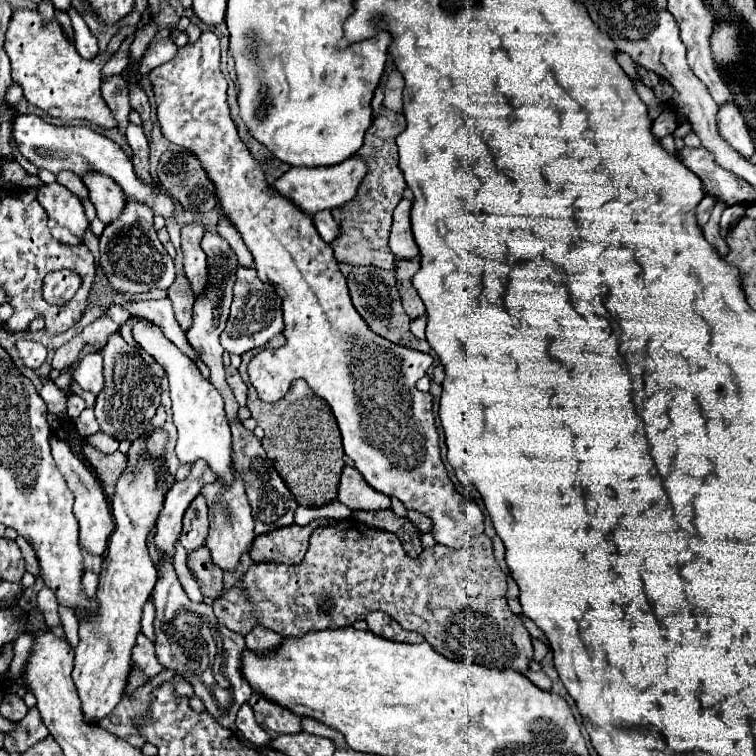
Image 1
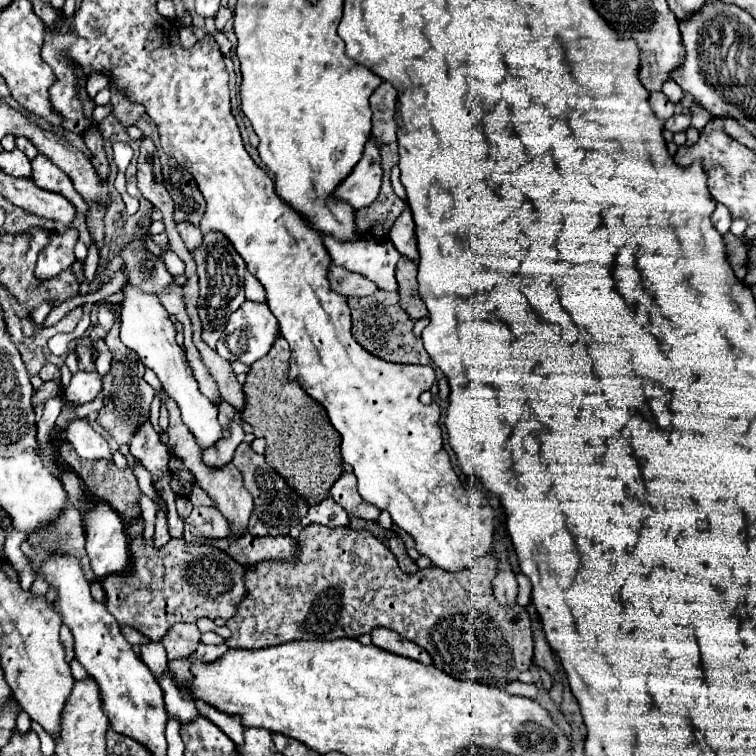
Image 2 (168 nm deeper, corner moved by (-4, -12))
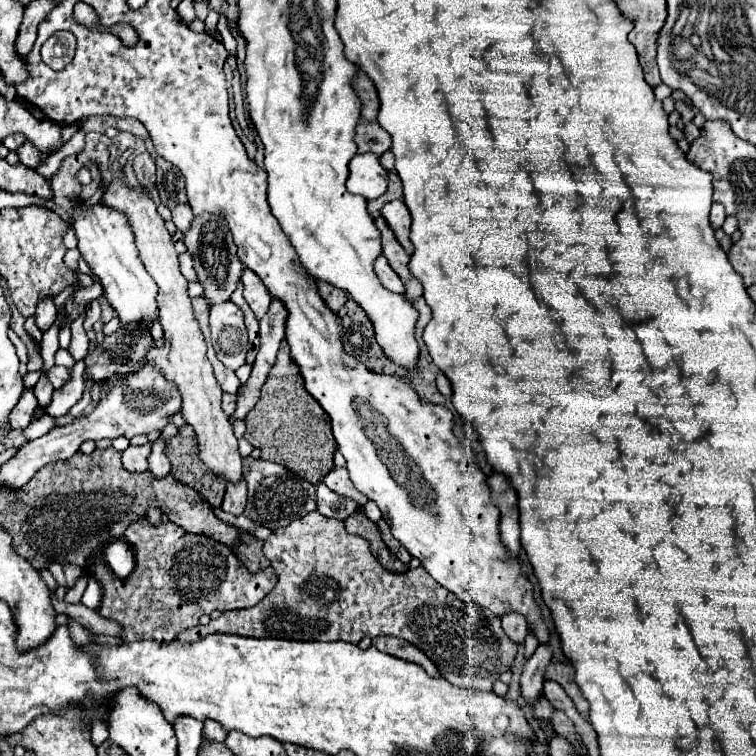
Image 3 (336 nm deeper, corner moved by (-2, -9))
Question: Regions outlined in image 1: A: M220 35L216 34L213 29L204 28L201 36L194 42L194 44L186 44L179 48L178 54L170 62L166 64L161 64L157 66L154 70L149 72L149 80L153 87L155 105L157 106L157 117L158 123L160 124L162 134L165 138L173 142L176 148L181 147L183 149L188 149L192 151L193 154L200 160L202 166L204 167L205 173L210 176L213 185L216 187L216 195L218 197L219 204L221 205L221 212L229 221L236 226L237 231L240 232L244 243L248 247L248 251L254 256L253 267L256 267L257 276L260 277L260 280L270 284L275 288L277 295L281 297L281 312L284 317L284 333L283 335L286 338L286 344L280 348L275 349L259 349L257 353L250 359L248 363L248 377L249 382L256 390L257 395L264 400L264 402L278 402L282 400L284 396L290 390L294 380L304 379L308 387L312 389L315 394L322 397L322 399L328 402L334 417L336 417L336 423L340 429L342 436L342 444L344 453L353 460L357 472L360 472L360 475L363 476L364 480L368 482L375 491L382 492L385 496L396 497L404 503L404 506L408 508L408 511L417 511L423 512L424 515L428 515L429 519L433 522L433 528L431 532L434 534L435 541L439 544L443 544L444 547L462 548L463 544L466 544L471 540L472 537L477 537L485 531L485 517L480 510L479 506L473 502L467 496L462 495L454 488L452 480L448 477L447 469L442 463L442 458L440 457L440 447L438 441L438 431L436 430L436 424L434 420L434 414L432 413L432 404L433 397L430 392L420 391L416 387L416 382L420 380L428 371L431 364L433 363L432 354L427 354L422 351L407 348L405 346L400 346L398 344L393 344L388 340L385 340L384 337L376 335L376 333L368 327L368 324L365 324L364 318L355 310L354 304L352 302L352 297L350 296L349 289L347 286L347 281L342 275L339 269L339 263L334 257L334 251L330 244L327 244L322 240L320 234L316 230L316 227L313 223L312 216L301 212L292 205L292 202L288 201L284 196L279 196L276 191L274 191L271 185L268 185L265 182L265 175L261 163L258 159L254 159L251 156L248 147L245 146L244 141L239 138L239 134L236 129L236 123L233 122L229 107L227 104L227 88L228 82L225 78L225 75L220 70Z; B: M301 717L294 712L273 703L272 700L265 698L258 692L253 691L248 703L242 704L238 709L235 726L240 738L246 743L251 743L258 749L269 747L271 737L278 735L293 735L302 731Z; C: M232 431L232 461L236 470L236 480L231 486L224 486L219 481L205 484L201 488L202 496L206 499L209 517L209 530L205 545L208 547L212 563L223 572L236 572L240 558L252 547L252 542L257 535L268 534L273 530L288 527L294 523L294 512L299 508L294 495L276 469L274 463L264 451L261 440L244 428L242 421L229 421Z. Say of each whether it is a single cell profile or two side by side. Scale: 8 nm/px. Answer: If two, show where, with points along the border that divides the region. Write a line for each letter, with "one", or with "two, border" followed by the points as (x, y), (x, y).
A: one
B: two, border (247, 703), (257, 723), (270, 737)
C: two, border (237, 473), (243, 482), (256, 535)

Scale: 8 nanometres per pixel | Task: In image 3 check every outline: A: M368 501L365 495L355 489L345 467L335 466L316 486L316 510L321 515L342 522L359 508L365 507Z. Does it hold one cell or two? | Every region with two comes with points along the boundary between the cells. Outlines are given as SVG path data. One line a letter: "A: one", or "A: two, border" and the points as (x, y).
A: two, border (323, 481), (331, 490), (349, 498), (359, 507)

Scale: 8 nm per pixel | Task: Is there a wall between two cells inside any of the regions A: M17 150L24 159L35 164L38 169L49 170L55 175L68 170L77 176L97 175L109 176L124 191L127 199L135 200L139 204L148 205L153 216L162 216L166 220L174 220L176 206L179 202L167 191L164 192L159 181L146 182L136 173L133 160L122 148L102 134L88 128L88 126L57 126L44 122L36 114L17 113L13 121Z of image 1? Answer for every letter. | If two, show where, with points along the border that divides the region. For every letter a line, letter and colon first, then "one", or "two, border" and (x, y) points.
A: one

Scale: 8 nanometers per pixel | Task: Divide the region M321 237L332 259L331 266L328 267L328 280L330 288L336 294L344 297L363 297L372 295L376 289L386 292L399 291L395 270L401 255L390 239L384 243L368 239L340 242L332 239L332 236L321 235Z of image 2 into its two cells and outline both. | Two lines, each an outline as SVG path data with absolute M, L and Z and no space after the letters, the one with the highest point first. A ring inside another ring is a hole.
M332 236L321 237L332 259L331 265L368 278L376 284L377 289L386 292L399 291L395 270L401 255L390 239L384 243L368 239L340 242L332 239Z
M336 265L328 267L328 280L332 291L344 297L370 296L377 289L368 278Z

